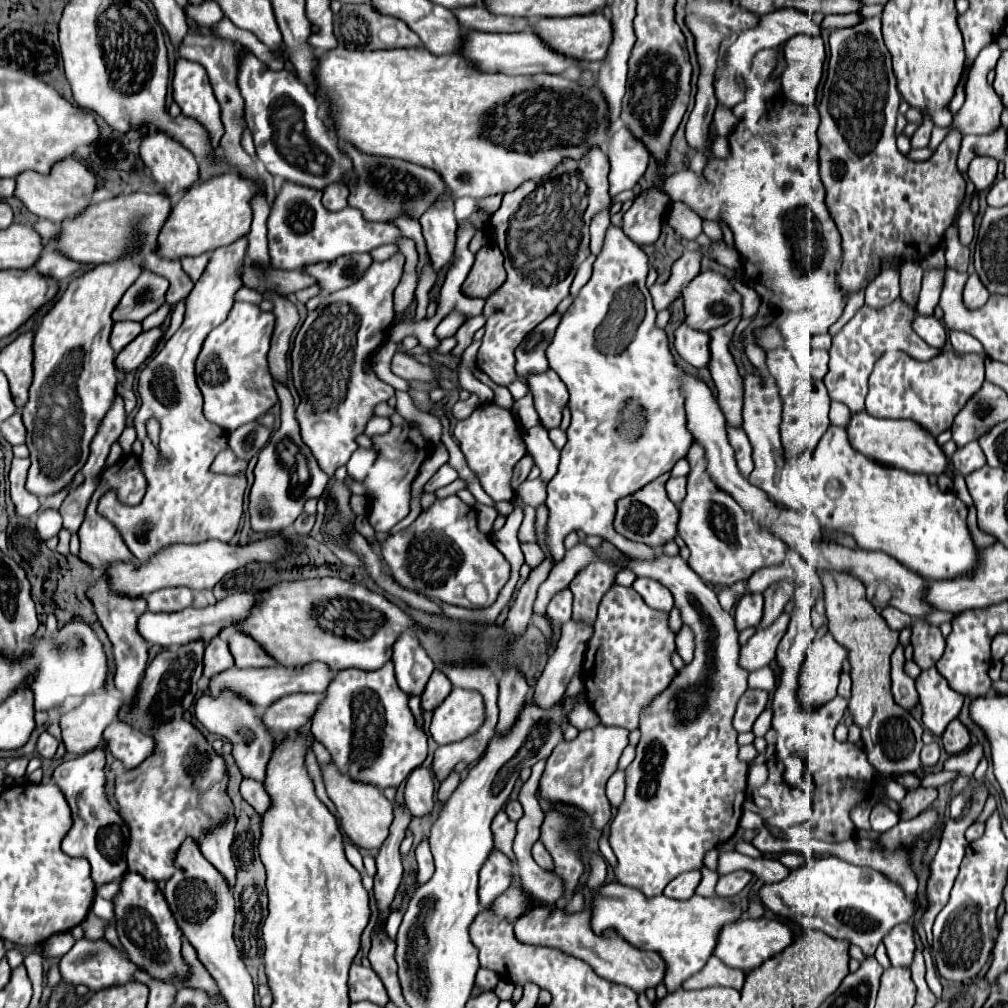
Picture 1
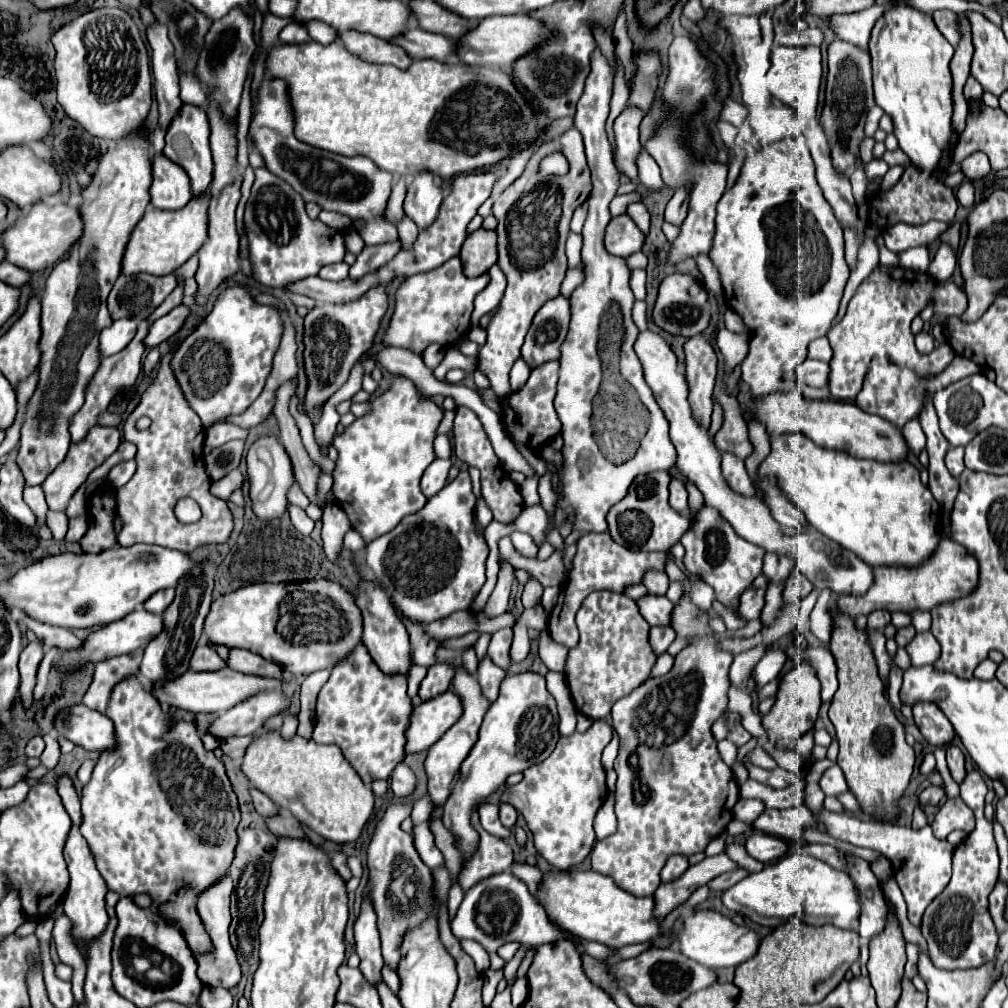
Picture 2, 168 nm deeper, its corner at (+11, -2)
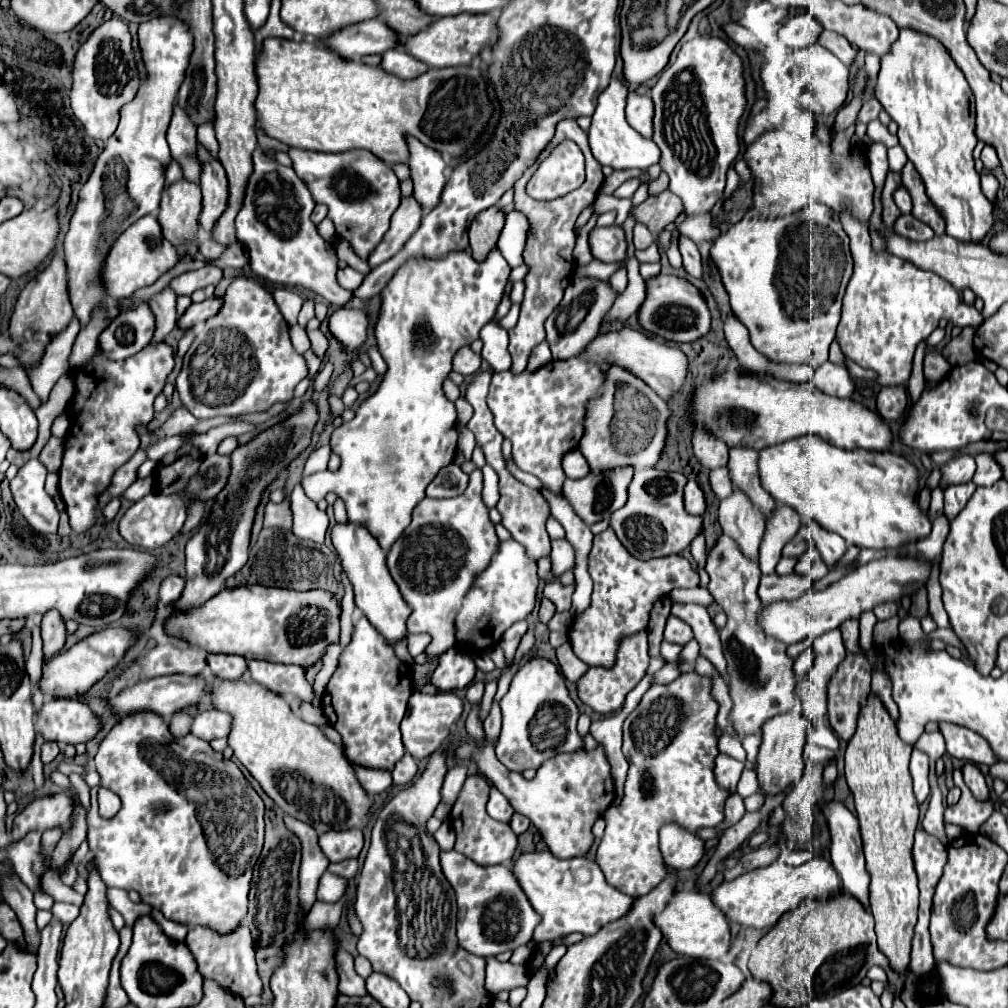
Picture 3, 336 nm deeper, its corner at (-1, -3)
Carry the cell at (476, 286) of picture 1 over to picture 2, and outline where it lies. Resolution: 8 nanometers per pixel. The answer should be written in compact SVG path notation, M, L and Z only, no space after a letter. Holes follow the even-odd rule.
M478 228L466 236L466 242L460 252L466 276L480 276L498 260L496 240L498 240L496 232L484 228Z

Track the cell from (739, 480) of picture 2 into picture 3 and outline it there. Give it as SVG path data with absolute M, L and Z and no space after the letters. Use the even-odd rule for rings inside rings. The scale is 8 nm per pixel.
M734 489L730 497L722 499L718 521L722 525L722 531L738 541L744 555L758 559L758 547L764 535L764 513L758 511L746 493Z

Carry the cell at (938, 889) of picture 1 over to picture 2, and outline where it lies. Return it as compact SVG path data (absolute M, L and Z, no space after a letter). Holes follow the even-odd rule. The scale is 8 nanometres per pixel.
M960 798L948 800L932 822L934 836L940 840L944 840L952 830L963 830L970 833L974 828L975 816Z

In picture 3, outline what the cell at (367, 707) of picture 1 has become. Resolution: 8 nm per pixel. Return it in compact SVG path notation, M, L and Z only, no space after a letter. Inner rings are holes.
M362 617L356 623L350 645L340 655L340 665L330 677L322 697L322 711L328 723L340 733L346 757L366 769L390 771L404 757L400 723L412 695L412 673L384 637Z

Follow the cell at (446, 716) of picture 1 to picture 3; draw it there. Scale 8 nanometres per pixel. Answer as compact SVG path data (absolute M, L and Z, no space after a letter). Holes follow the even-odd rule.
M414 691L410 701L408 701L408 713L402 721L402 741L406 751L416 759L424 759L430 757L430 753L434 753L434 749L442 747L444 741L450 735L450 729L454 727L454 723L460 719L464 711L464 701L456 695L456 693L436 693L436 695L426 695L420 691Z

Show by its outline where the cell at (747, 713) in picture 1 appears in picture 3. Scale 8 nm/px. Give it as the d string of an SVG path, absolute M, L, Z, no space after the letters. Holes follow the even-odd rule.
M723 733L718 739L718 749L720 752L726 753L741 762L746 761L746 752L741 747L741 741L727 733Z

